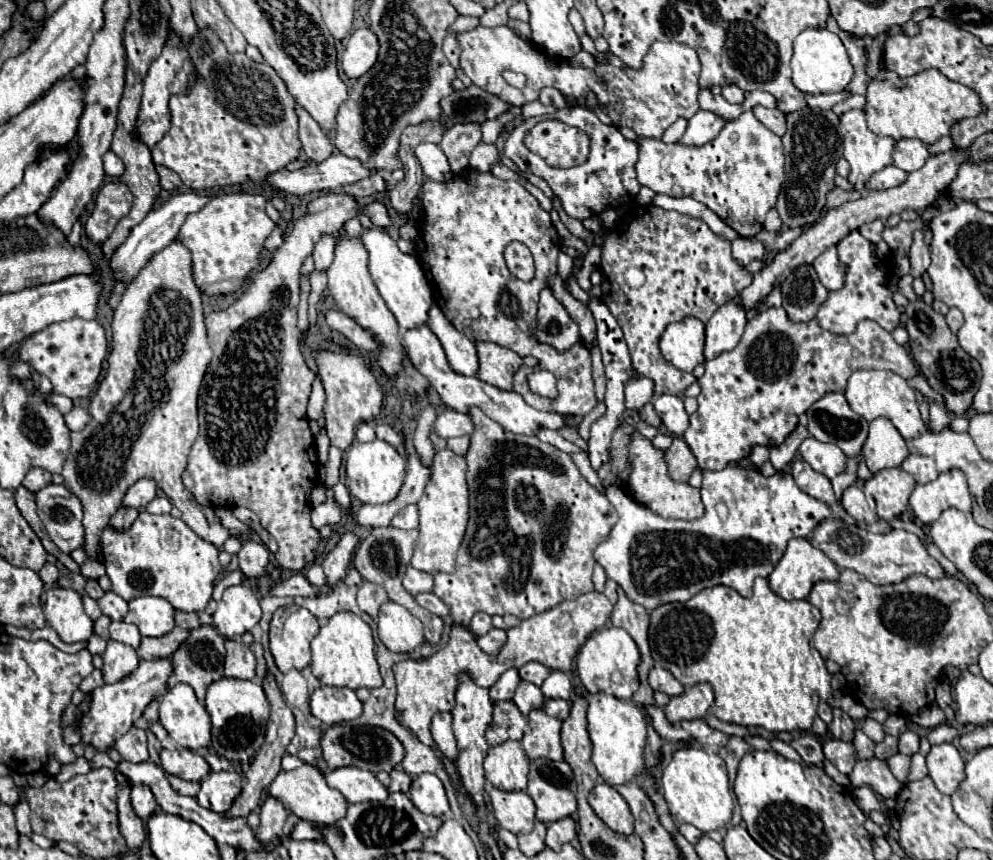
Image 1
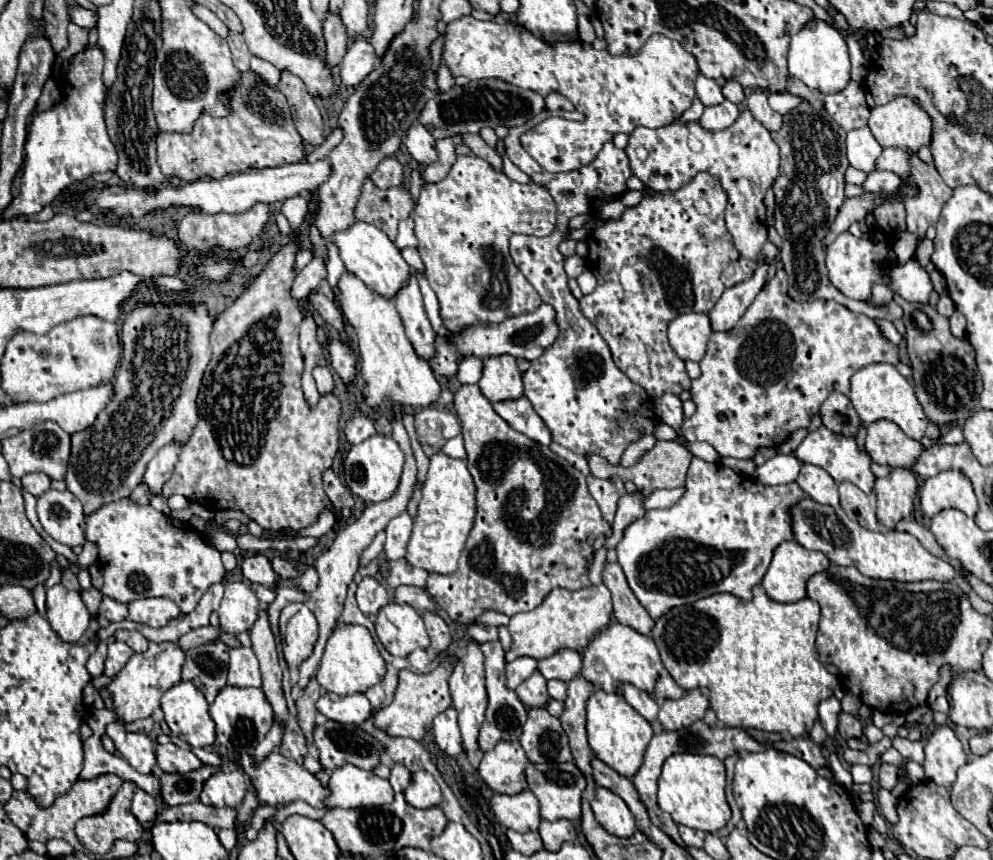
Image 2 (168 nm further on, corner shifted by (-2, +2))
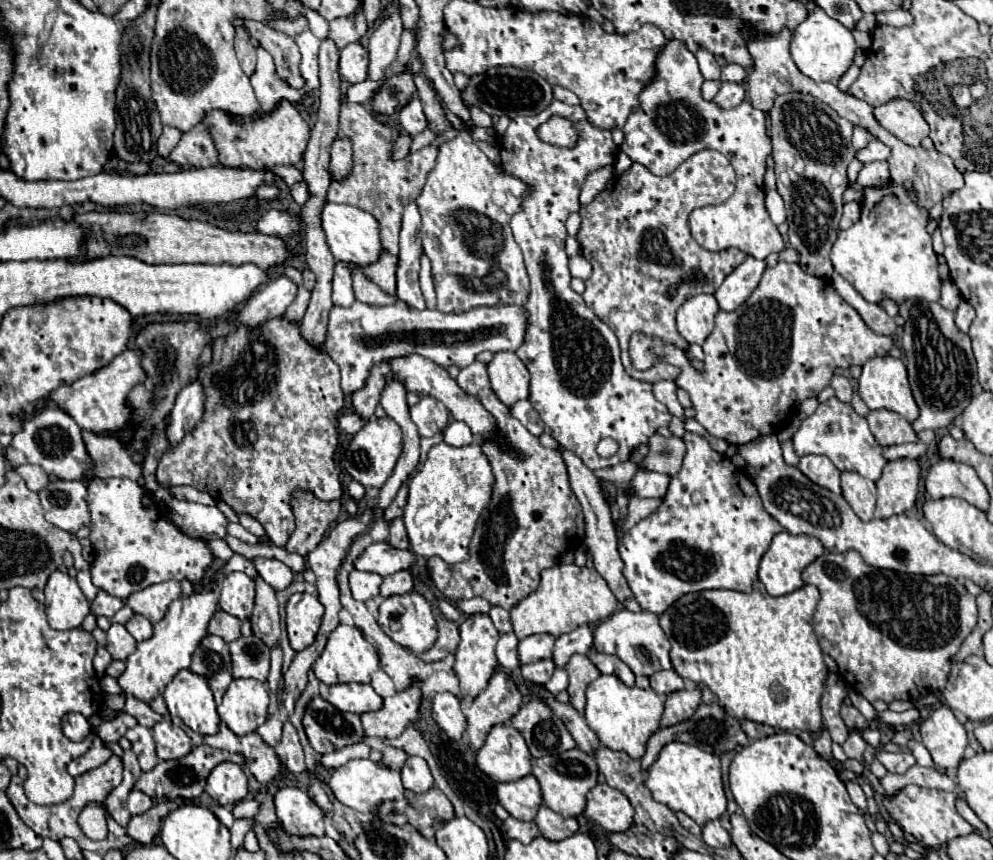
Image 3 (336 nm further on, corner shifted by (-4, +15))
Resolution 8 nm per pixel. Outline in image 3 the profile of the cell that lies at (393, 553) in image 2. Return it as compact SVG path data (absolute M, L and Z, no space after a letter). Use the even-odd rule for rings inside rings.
M403 519L391 521L391 533L389 533L389 545L395 549L409 549L409 537L403 525Z

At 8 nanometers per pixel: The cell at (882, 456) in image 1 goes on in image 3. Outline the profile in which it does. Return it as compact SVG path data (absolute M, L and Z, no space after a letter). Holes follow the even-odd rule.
M879 409L879 411L871 411L867 415L867 421L869 421L871 433L877 437L877 441L883 447L917 441L917 433L913 431L911 423L905 417L901 417L899 413Z

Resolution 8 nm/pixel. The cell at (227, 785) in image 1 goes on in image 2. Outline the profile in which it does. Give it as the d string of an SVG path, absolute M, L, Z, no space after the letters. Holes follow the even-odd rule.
M239 770L231 772L215 772L203 786L201 802L211 806L233 806L237 808L239 802L243 802L243 796L247 792L247 780L245 774Z

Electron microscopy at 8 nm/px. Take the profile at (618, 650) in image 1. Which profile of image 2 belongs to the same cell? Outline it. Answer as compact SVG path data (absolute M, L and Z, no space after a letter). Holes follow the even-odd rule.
M609 624L605 630L601 630L585 648L583 652L583 668L581 674L587 678L593 686L605 690L605 692L615 692L621 694L621 684L633 684L639 690L653 692L655 680L659 672L663 670L657 646L651 638L635 632L629 626L623 624Z

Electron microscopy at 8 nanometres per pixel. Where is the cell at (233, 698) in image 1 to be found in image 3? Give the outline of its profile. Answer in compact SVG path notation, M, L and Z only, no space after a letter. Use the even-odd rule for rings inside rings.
M233 679L217 713L221 721L237 735L247 735L267 719L269 693L257 679Z

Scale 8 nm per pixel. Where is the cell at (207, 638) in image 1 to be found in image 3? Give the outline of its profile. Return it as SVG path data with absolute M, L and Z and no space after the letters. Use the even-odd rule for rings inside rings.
M215 635L205 637L193 655L191 671L207 679L215 695L215 701L221 703L221 697L225 695L229 683L233 681L229 645L221 637Z

